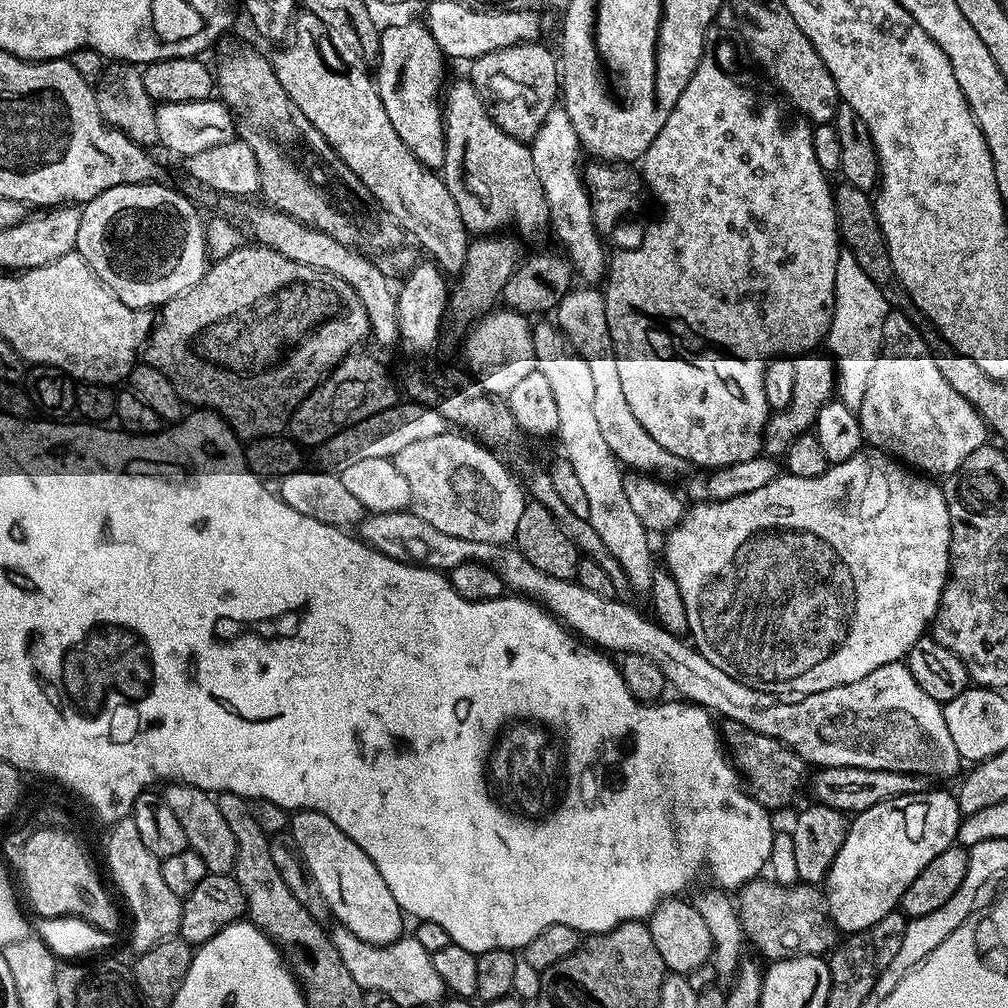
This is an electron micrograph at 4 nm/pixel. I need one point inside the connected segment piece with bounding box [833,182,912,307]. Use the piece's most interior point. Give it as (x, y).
(857, 223)

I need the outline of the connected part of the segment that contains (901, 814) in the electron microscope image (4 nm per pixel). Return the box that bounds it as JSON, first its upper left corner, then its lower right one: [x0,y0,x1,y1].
[826,792,962,933]

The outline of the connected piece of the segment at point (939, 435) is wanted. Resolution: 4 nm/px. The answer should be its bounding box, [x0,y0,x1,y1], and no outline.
[858,311,990,478]

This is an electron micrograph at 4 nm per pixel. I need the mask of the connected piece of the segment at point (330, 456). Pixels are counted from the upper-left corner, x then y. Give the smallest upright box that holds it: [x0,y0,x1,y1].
[319,402,450,476]

